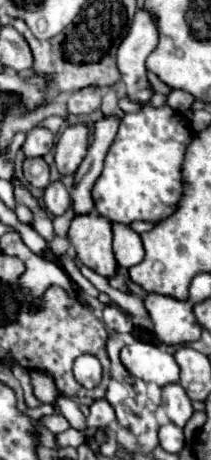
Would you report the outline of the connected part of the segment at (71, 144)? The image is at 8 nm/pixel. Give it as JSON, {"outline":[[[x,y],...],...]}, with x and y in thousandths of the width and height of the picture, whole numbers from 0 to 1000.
{"outline":[[[393,270],[327,274],[270,317],[261,317],[261,361],[289,383],[336,383],[365,374],[374,357],[393,352],[422,317],[422,278]]]}

